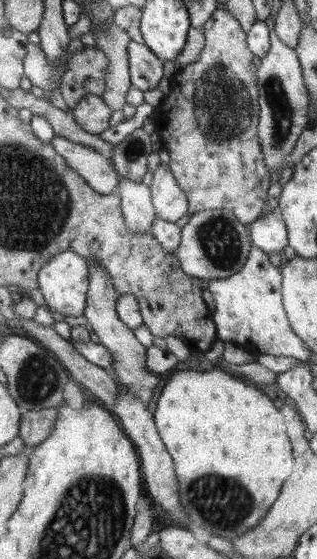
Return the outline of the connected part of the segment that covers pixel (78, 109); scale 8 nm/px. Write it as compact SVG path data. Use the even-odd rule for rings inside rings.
M85 95L73 108L73 116L83 131L101 135L110 127L112 111L98 95Z

